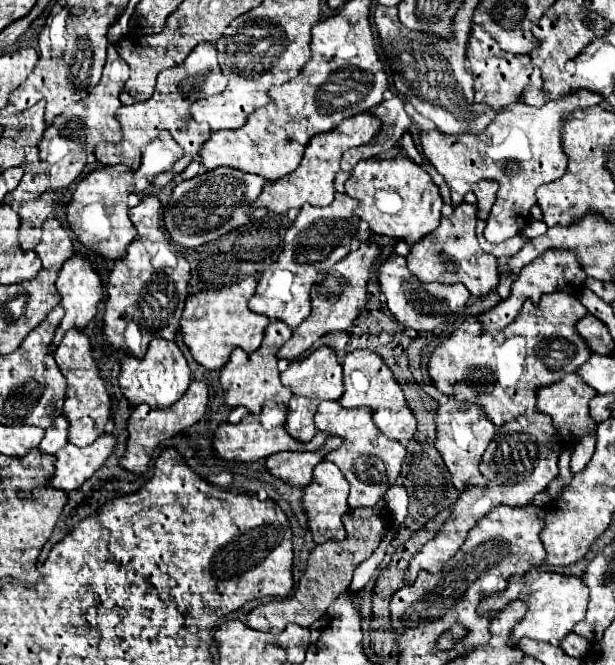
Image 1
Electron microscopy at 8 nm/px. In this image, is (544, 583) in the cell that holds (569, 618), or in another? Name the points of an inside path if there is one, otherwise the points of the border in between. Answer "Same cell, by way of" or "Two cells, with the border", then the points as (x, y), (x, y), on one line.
Same cell, by way of (558, 600)

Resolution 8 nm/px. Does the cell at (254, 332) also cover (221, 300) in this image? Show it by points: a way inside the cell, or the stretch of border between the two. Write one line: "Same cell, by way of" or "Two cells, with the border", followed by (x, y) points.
Same cell, by way of (227, 318)

